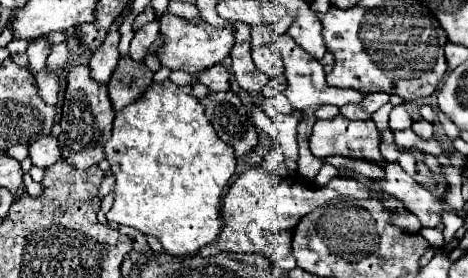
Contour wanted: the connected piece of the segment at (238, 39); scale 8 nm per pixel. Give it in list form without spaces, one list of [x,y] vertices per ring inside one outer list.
[[[236,22],[235,26],[235,44],[229,55],[231,57],[231,73],[235,75],[237,83],[241,89],[249,93],[257,93],[263,89],[263,85],[269,81],[269,77],[253,65],[253,59],[249,57],[251,53],[251,37],[249,37],[249,27],[247,24]]]

